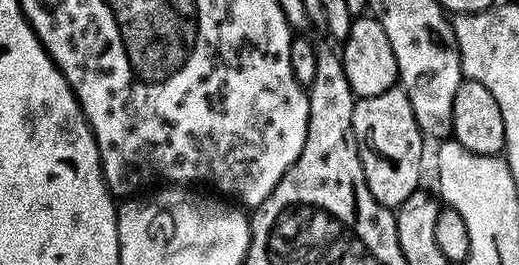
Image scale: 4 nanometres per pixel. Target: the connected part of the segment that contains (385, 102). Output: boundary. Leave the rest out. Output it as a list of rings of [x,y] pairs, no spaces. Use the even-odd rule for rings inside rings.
[[[397,85],[378,93],[378,97],[357,99],[352,118],[352,132],[362,161],[366,185],[381,205],[395,209],[421,186],[420,166],[424,163],[426,137],[414,121],[410,97]]]

